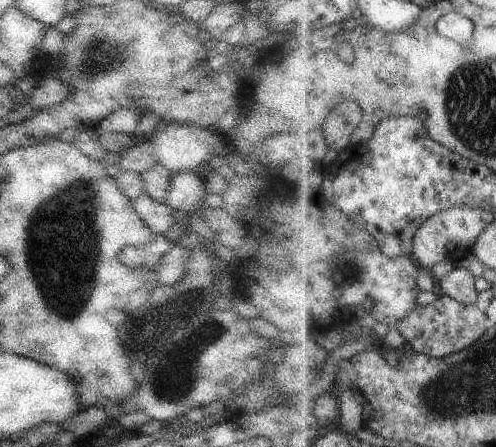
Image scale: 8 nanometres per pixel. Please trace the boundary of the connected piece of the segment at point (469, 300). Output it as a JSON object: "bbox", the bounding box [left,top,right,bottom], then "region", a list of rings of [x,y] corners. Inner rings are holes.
{"bbox":[437,268,480,305],"region":[[[456,268],[438,283],[437,291],[452,296],[463,304],[476,305],[480,296],[476,288],[476,279],[468,268]]]}

